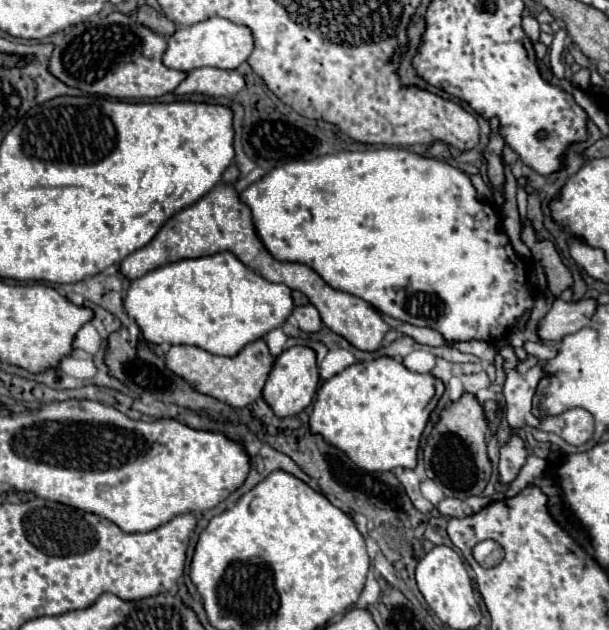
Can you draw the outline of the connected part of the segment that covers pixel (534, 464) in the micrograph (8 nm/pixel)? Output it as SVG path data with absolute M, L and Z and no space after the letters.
M527 456L525 466L521 468L519 476L509 484L507 488L507 496L515 496L517 492L521 492L525 486L529 486L533 482L533 478L541 476L543 470L547 468L547 461L537 456Z

